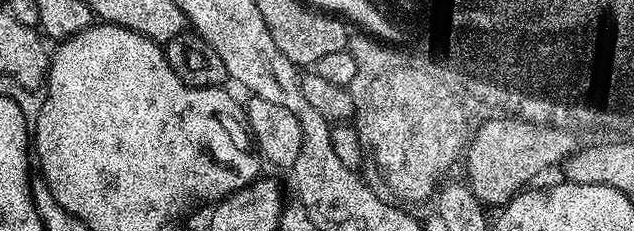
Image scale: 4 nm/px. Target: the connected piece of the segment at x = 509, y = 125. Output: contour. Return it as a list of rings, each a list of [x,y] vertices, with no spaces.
[[[514,118],[484,119],[474,129],[465,149],[466,183],[480,204],[506,206],[532,183],[530,180],[538,172],[543,172],[554,164],[555,167],[562,165],[576,151],[577,143],[575,144],[574,138],[576,137],[570,131],[552,128],[550,124]]]

